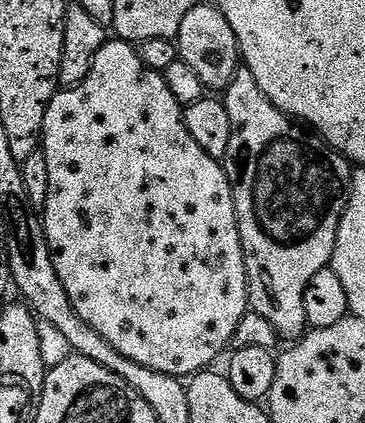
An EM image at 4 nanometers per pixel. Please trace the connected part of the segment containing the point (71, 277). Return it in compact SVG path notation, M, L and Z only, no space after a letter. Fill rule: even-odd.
M106 40L99 55L95 55L95 63L91 63L87 79L71 89L61 89L51 99L41 137L47 159L49 184L47 203L43 210L45 238L51 259L55 263L55 272L63 282L67 299L71 299L75 311L79 311L79 319L83 319L83 323L87 323L103 339L107 339L107 343L111 343L111 347L115 347L119 355L127 355L127 359L143 363L143 367L151 367L151 371L163 371L167 375L188 379L195 373L208 370L212 366L209 364L225 348L230 348L235 331L250 308L245 252L241 246L229 174L225 172L222 162L211 159L211 155L207 155L207 151L203 151L203 147L199 147L199 143L191 139L185 126L183 107L175 99L175 95L171 95L171 87L167 87L164 76L147 68L130 42Z

